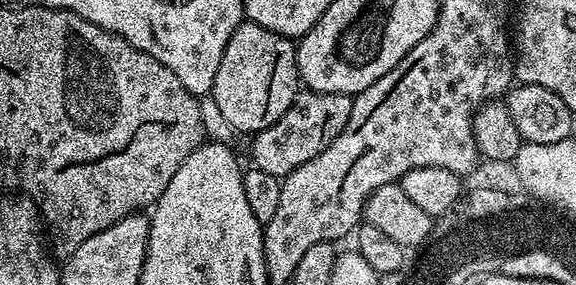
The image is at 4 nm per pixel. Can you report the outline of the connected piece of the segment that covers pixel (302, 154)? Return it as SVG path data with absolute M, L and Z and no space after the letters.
M299 91L295 96L294 102L288 107L288 111L276 120L276 123L270 127L260 130L253 134L250 145L250 153L254 156L252 161L253 168L260 171L268 171L268 175L276 175L284 178L296 167L308 163L308 159L316 159L320 151L324 151L346 130L348 115L352 115L352 103L354 97L349 93L311 93L309 91Z

